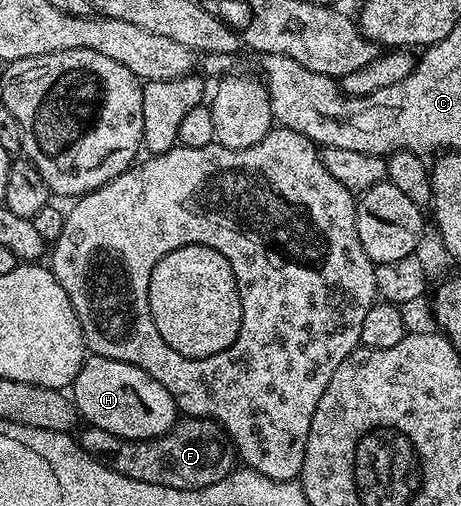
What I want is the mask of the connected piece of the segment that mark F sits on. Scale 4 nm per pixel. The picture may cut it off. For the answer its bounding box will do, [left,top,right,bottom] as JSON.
[78,417,238,490]

